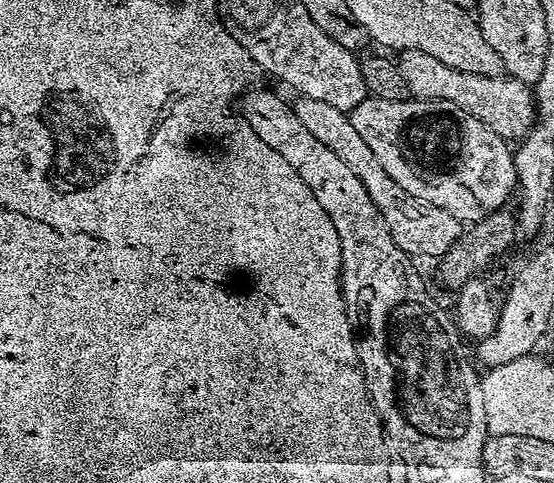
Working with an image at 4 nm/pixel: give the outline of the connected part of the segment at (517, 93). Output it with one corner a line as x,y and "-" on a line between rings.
403,48
396,59
411,97
462,104
508,142
521,141
534,125
536,101
531,85
505,75
481,76
475,72
456,70
456,66
444,66
440,58
432,58
432,54
424,54
424,50
419,48

